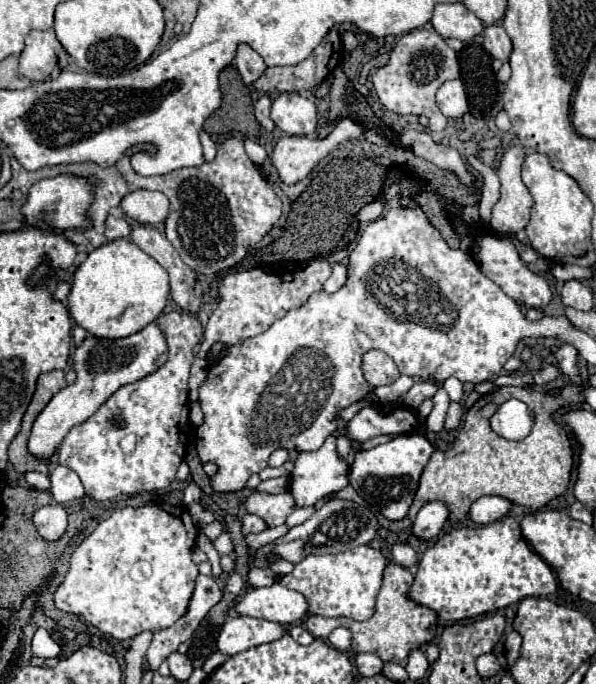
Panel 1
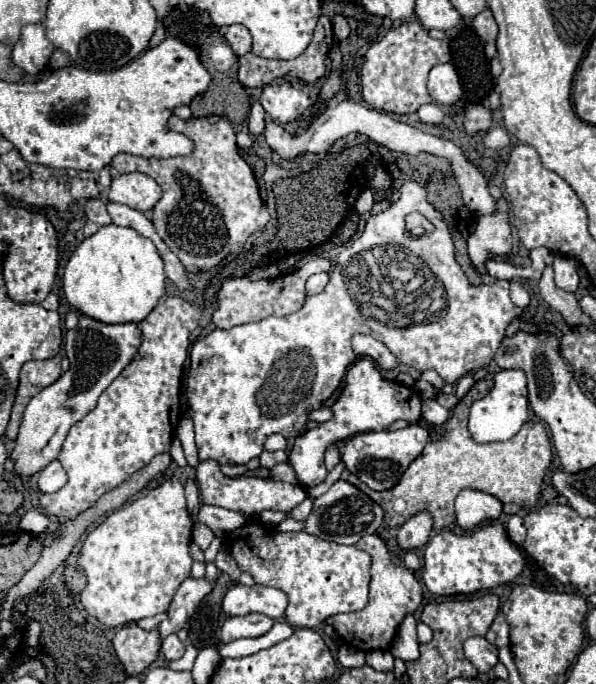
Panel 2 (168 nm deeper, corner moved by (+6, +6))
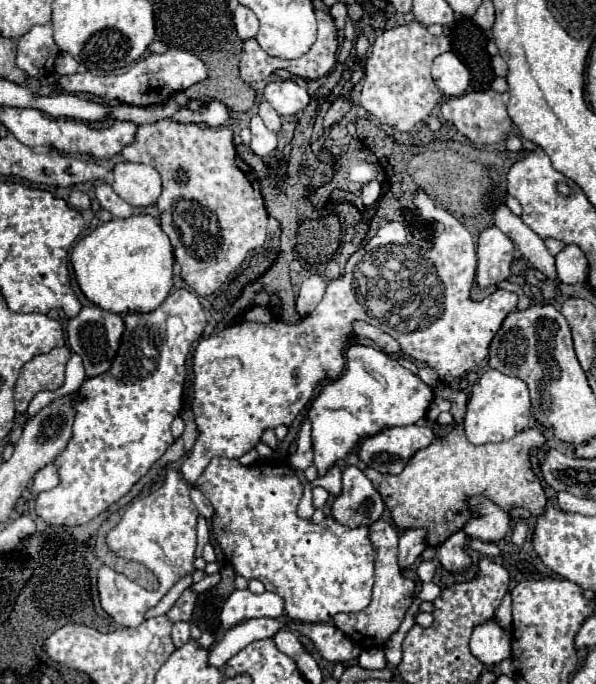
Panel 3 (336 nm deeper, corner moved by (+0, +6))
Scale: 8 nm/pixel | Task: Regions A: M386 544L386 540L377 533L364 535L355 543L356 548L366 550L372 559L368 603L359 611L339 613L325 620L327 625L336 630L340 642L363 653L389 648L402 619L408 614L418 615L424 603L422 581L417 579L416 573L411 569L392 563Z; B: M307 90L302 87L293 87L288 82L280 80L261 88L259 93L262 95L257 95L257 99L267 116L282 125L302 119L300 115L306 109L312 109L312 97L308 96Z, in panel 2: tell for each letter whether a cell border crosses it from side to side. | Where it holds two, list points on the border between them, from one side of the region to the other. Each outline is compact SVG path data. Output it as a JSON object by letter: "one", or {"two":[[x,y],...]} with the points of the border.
{"A":"one","B":"one"}

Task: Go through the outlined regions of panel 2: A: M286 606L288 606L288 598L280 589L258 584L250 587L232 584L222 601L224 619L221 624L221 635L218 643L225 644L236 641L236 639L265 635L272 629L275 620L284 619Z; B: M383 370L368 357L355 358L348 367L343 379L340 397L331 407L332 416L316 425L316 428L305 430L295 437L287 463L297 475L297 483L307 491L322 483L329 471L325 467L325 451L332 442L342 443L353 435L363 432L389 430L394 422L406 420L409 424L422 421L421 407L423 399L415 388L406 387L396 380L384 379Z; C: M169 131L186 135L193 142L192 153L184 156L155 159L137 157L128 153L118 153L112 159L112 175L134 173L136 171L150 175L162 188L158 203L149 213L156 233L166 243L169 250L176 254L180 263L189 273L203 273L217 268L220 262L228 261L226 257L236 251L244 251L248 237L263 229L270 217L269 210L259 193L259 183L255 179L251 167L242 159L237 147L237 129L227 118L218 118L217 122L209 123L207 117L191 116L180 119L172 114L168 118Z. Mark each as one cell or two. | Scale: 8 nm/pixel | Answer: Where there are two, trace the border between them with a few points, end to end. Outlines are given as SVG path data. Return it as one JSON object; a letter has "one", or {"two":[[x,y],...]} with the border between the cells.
{"A":{"two":[[224,617],[259,612],[270,616],[274,620]]},"B":"one","C":"one"}

